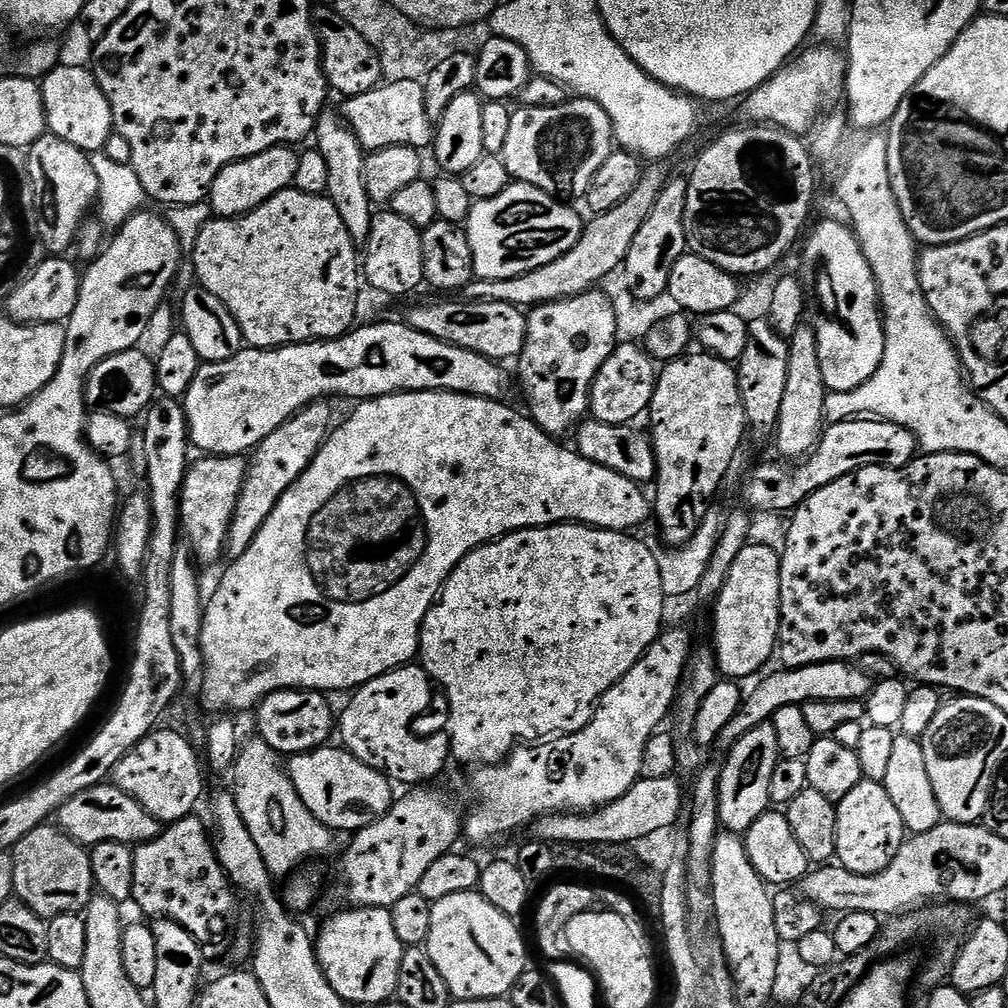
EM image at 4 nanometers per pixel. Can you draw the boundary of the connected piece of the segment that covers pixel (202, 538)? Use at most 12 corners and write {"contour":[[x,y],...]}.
{"contour":[[205,455],[180,493],[183,535],[202,561],[225,551],[247,475]]}

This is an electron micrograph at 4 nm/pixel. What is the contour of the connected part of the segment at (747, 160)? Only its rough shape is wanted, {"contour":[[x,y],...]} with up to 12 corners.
{"contour":[[767,124],[687,177],[687,251],[768,272],[812,208],[814,157]]}

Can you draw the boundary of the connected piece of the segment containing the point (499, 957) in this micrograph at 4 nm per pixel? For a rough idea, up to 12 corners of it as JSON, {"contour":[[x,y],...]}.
{"contour":[[479,891],[433,903],[426,947],[456,1000],[511,993],[529,963]]}

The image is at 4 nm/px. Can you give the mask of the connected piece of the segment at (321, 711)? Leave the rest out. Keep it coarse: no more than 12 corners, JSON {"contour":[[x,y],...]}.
{"contour":[[283,688],[254,709],[281,757],[329,743],[334,712],[311,688]]}

